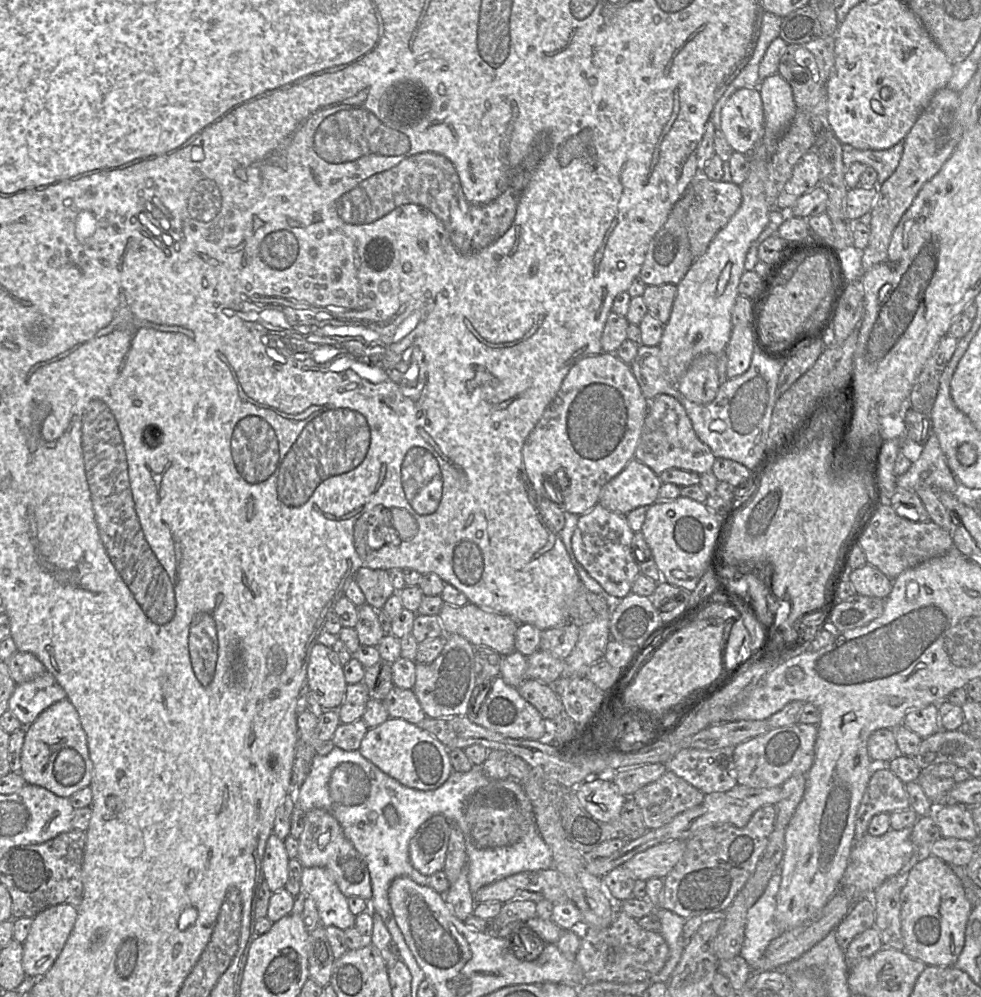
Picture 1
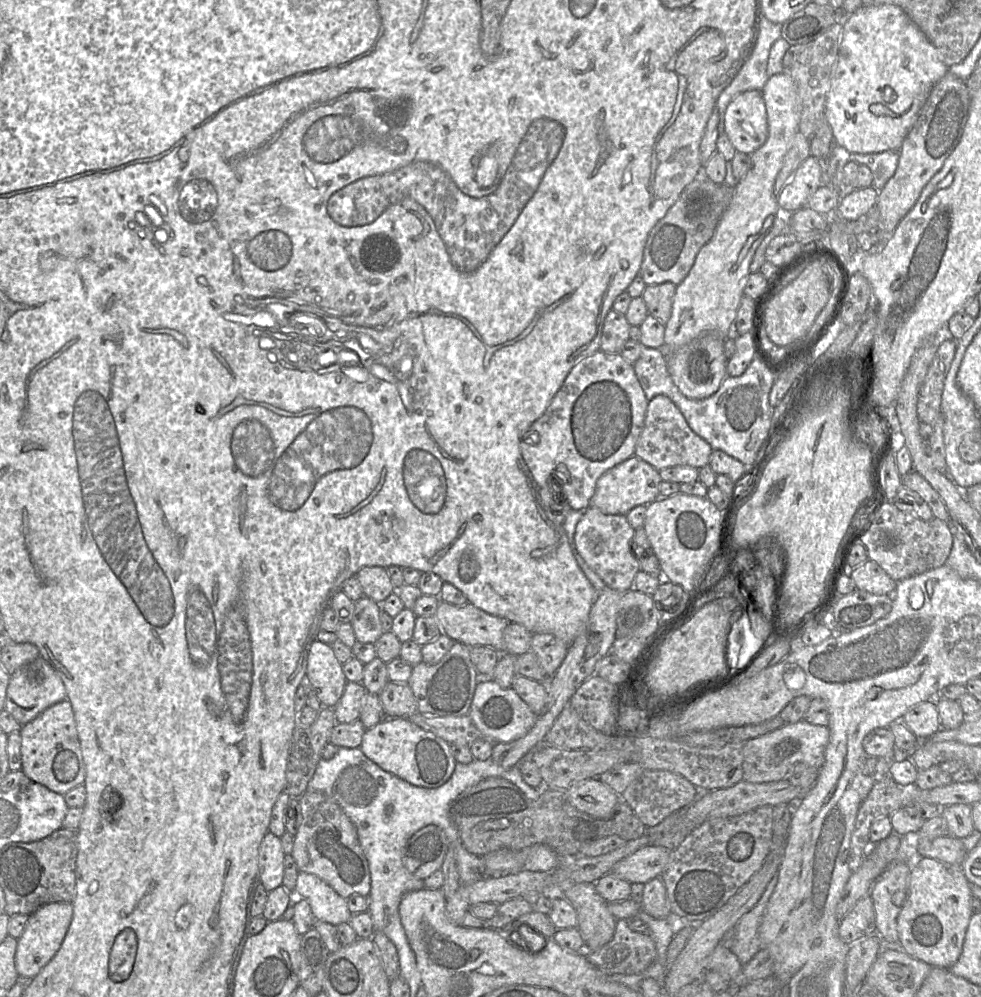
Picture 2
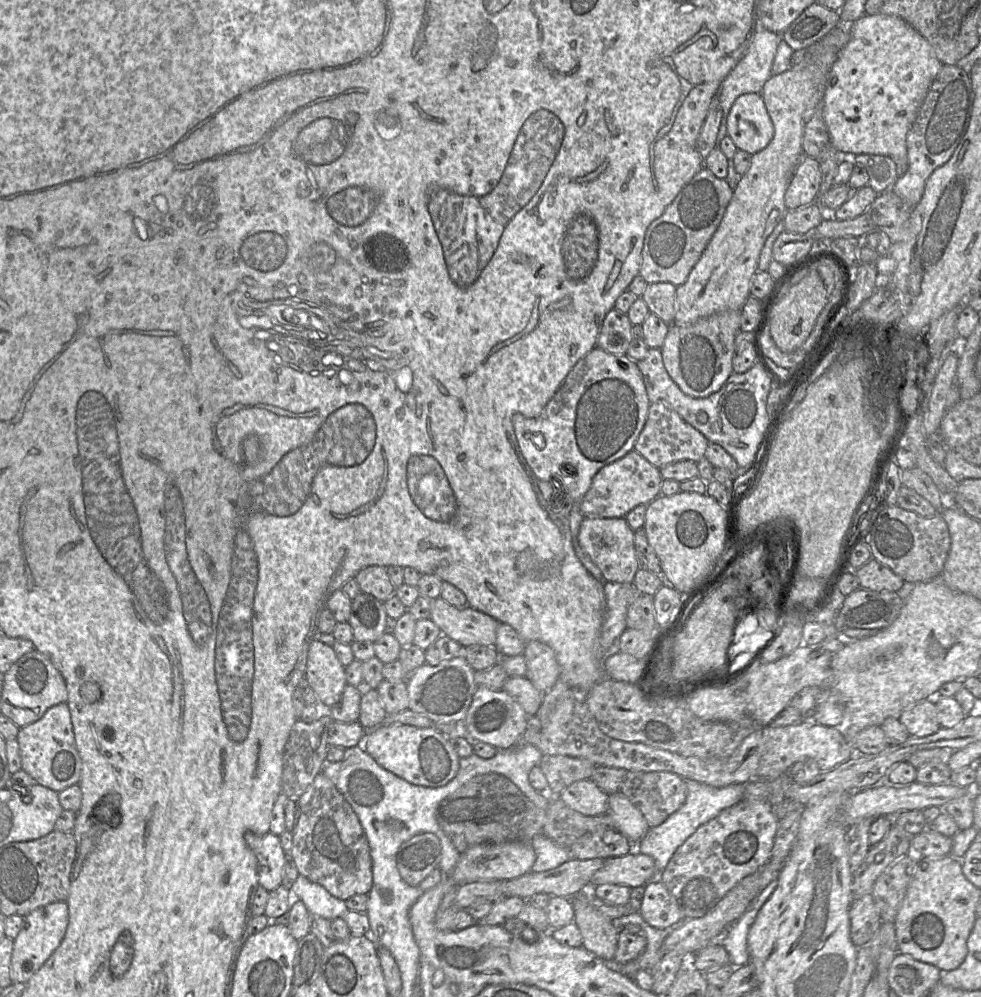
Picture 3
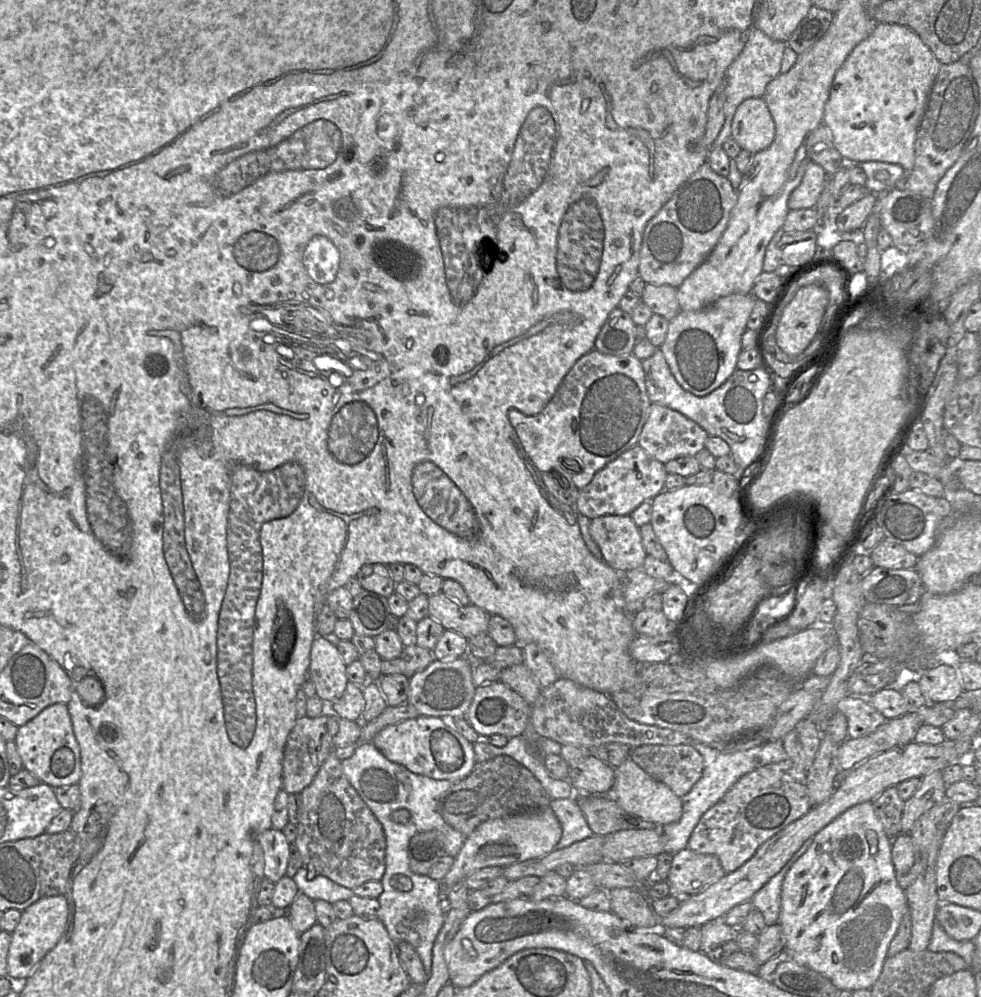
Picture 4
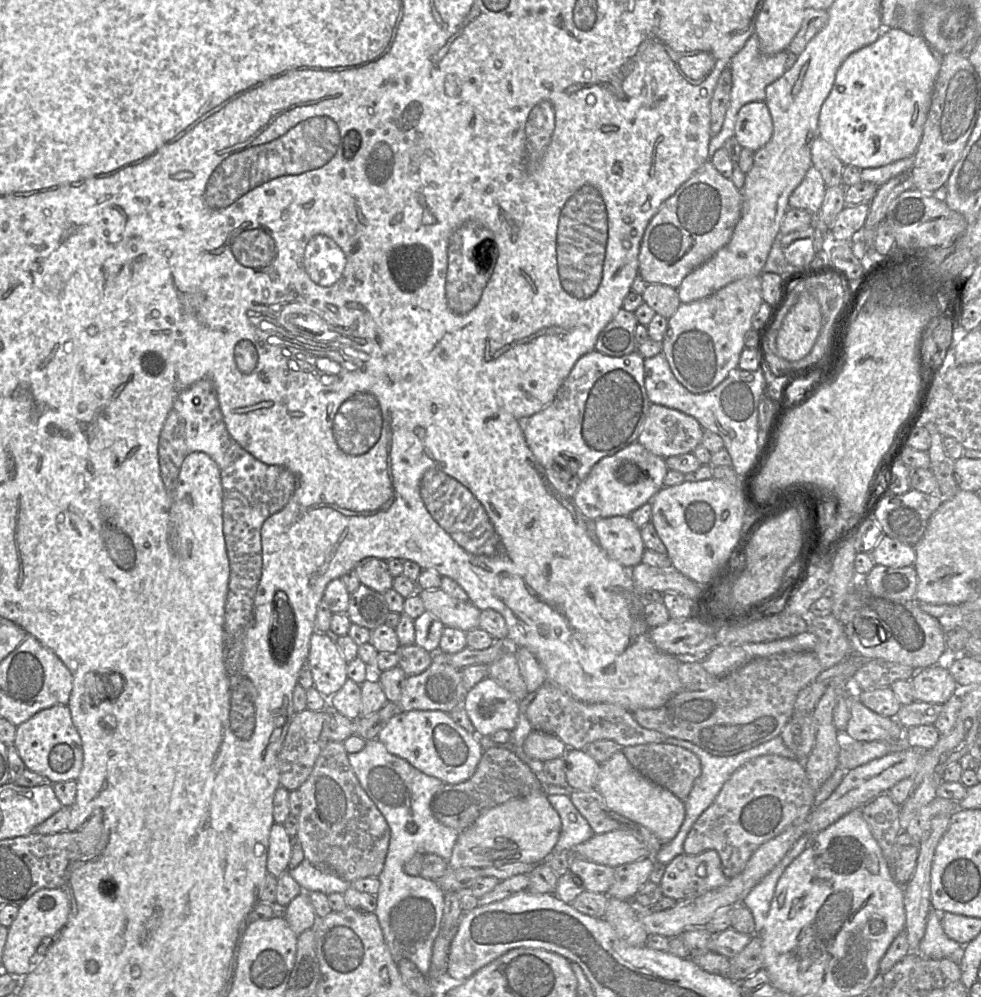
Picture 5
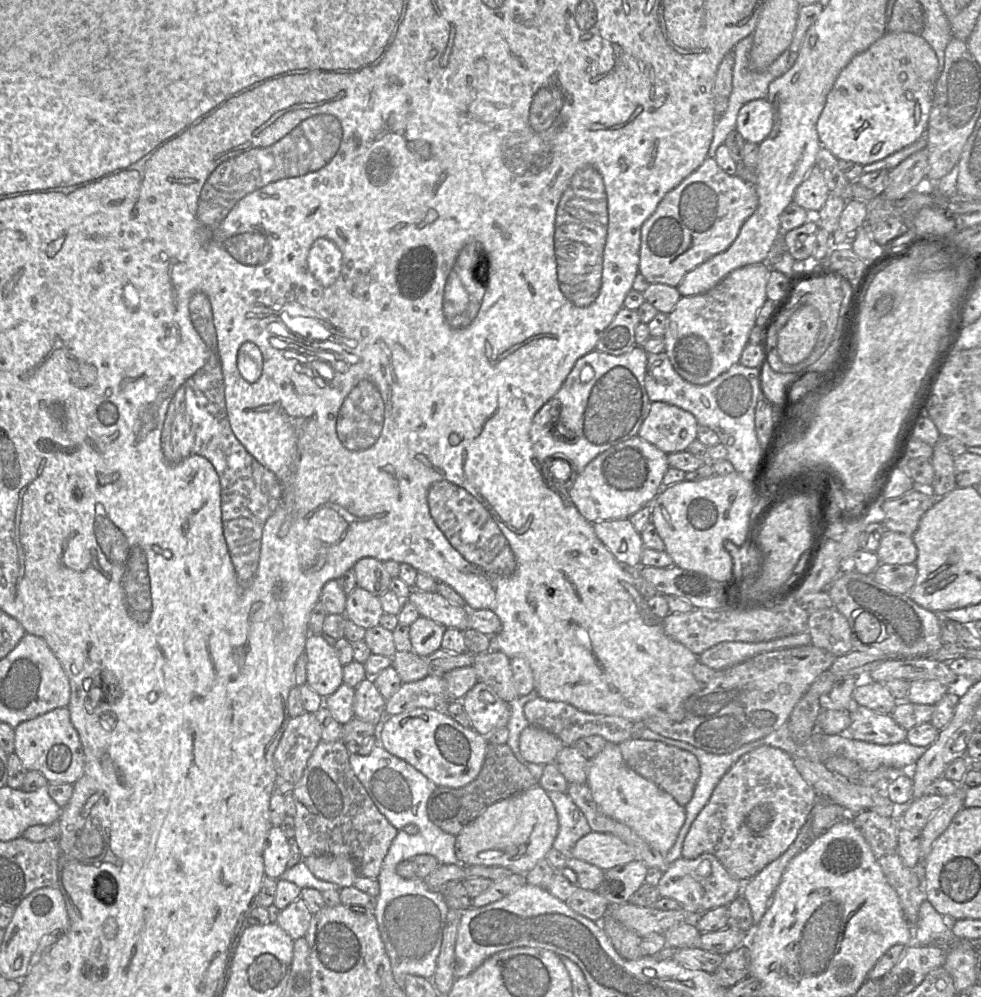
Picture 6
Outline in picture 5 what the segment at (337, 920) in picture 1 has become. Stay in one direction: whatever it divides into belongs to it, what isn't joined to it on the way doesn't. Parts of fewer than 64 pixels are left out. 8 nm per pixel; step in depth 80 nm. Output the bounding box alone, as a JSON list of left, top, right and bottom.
[287,859,351,895]

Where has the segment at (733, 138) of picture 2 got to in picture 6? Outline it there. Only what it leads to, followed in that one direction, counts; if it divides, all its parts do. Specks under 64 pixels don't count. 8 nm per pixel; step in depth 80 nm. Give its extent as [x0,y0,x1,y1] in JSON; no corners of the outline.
[736,99,773,144]

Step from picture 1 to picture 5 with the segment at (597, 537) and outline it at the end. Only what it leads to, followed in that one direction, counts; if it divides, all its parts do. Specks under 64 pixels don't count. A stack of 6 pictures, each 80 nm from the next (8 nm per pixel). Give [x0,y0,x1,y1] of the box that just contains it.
[595,516,645,567]

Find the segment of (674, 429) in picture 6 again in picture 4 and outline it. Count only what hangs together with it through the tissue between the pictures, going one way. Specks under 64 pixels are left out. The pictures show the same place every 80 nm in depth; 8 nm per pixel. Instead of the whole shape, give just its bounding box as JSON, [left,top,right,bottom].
[637,403,708,464]

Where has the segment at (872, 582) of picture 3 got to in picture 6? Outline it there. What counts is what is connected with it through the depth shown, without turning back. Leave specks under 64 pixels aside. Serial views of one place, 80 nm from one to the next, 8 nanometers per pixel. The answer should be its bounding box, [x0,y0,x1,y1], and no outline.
[875,530,917,564]

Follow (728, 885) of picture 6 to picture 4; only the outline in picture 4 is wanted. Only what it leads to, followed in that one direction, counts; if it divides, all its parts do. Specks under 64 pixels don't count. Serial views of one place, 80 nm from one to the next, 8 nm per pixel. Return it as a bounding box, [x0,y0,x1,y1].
[666,847,725,901]

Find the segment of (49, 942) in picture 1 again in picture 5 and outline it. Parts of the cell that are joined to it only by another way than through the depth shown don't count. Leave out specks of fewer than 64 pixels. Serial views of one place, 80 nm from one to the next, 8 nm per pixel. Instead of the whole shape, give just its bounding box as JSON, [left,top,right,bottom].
[1,889,69,976]

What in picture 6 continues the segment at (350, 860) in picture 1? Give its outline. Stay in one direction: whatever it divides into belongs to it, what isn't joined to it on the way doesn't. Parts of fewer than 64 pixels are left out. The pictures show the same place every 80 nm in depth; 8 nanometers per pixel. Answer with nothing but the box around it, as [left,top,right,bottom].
[292,740,396,879]

